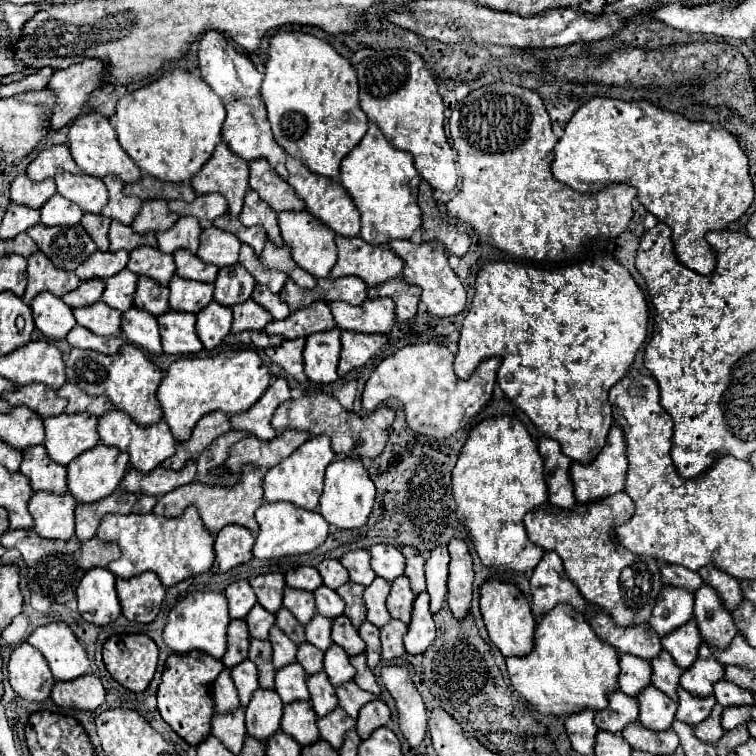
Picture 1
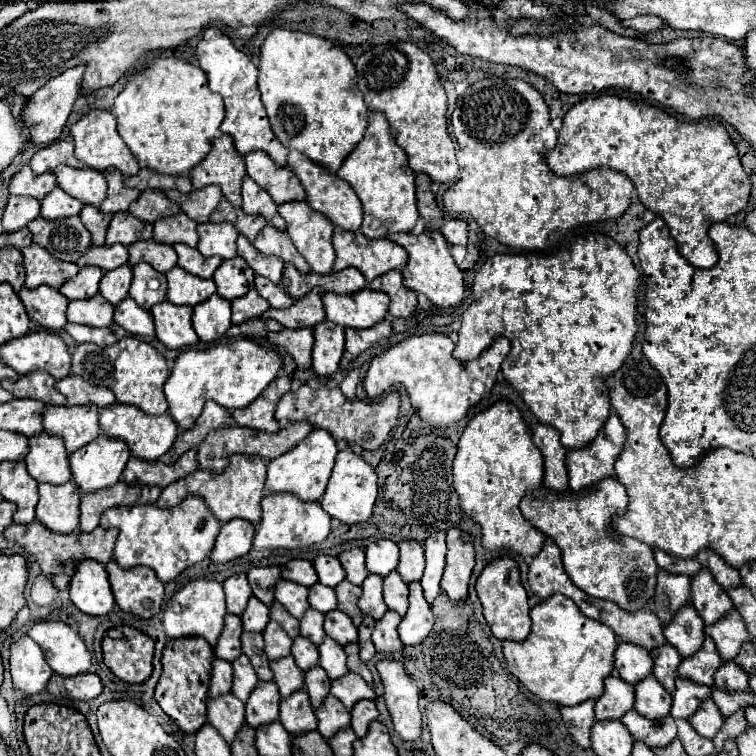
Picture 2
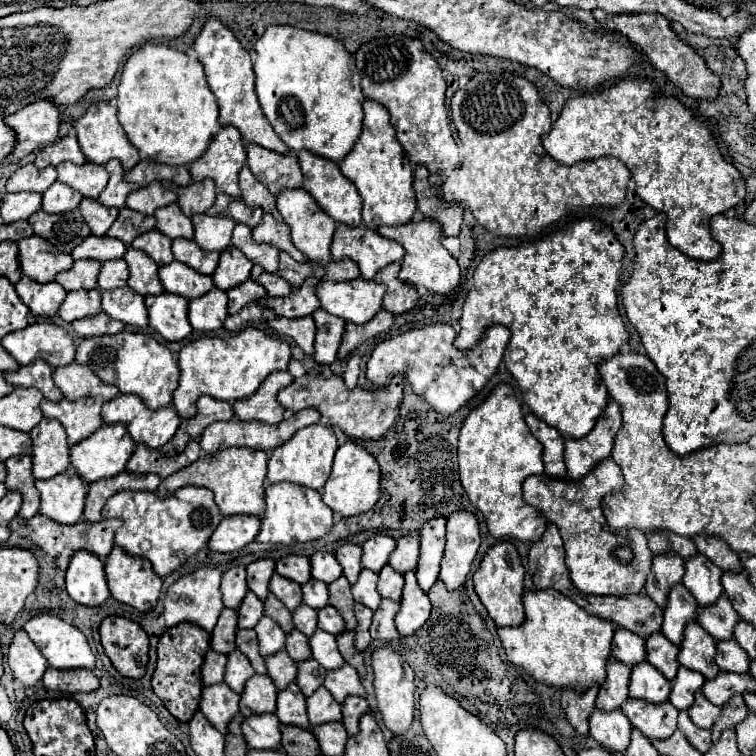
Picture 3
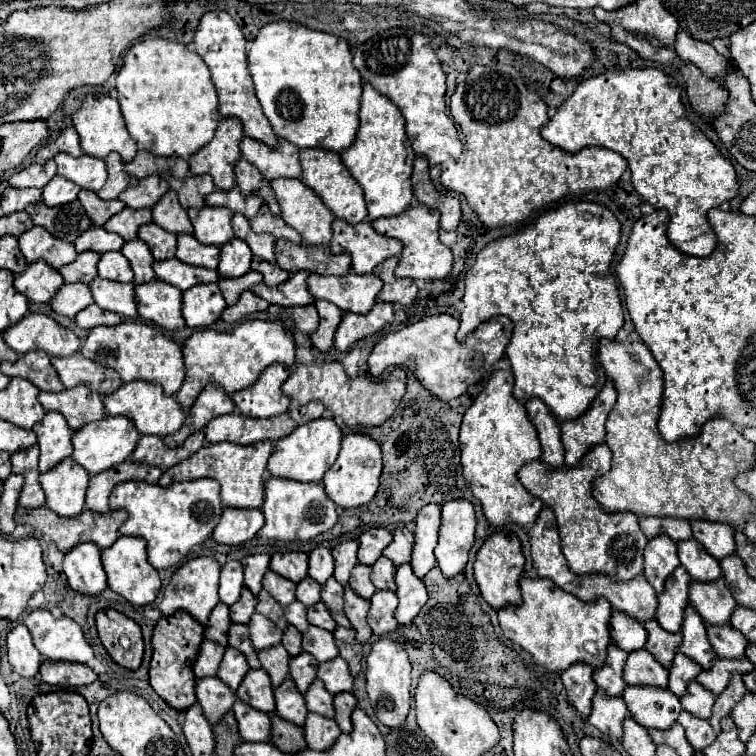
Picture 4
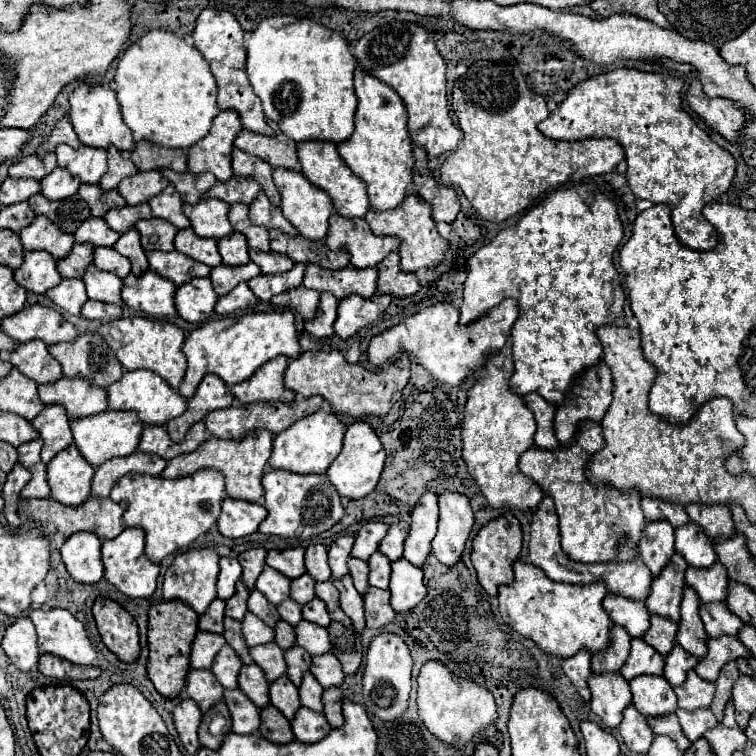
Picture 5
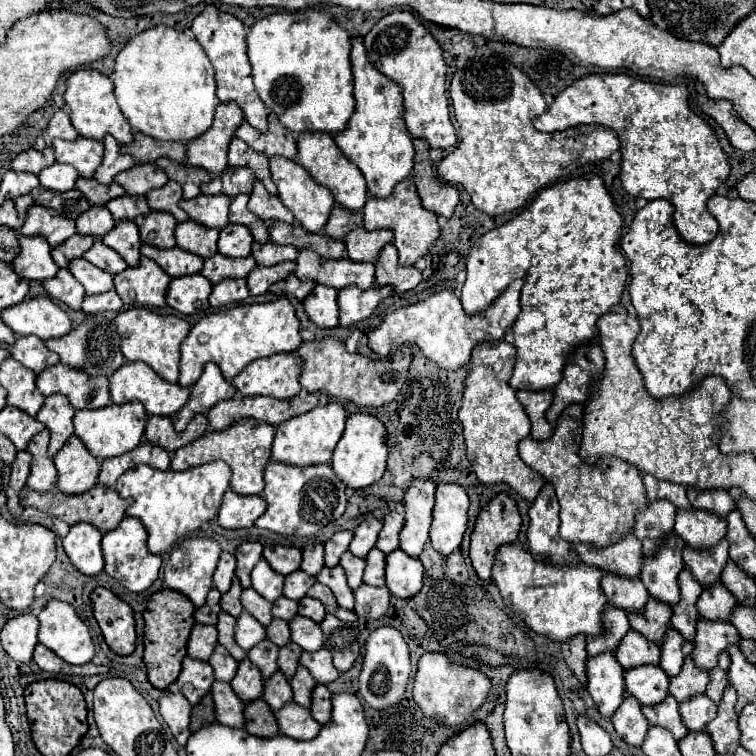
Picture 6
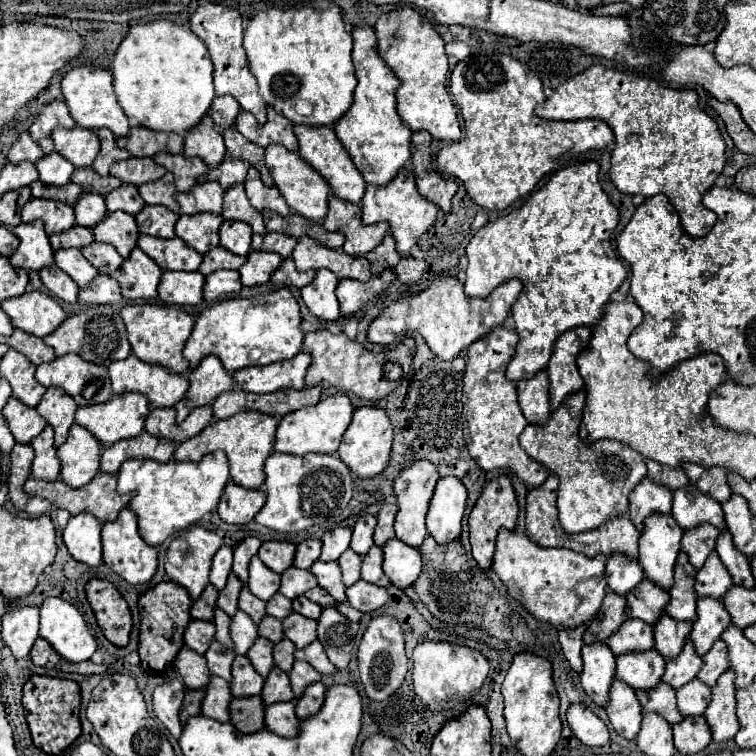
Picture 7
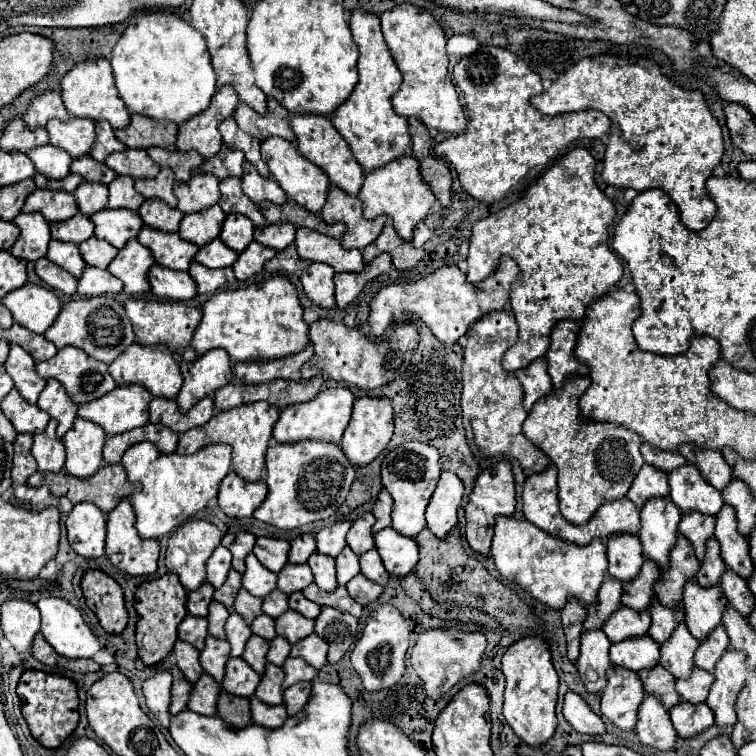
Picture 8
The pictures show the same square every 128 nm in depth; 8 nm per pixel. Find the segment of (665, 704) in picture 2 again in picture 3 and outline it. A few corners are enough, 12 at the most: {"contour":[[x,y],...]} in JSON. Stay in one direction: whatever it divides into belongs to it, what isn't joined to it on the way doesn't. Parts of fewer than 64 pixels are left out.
{"contour":[[648,662],[632,666],[630,696],[666,702],[670,680]]}

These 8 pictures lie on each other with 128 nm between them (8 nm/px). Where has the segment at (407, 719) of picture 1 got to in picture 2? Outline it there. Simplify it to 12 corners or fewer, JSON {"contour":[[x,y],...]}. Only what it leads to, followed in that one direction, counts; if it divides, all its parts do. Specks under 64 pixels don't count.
{"contour":[[380,660],[384,702],[396,734],[422,730],[416,682],[398,660]]}

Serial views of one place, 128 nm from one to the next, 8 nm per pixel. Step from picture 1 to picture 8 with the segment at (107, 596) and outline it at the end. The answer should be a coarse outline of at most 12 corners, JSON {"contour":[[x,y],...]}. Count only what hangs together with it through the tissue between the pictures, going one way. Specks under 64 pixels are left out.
{"contour":[[80,502],[66,518],[76,554],[104,554],[106,514]]}

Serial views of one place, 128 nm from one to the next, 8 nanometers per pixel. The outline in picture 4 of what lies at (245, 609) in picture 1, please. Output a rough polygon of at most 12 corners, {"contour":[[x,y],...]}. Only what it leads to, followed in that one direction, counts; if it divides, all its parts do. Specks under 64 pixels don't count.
{"contour":[[230,560],[220,574],[220,600],[234,604],[242,590],[242,564]]}

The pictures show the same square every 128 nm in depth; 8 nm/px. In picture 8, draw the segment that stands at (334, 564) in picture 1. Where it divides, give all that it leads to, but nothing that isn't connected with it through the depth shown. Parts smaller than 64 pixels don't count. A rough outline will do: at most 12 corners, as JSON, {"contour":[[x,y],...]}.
{"contour":[[310,534],[294,538],[288,562],[304,564],[316,552]]}

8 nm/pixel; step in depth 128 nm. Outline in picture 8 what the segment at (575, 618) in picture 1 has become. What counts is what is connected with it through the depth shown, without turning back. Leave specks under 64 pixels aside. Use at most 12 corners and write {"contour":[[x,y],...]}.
{"contour":[[498,516],[498,572],[536,600],[592,604],[608,570],[602,540],[578,546]]}

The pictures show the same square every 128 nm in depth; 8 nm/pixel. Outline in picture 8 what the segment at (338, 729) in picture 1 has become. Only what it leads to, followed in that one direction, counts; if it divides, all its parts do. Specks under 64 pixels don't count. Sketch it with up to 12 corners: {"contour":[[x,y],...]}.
{"contour":[[288,658],[282,666],[284,688],[314,680],[316,670],[302,658]]}

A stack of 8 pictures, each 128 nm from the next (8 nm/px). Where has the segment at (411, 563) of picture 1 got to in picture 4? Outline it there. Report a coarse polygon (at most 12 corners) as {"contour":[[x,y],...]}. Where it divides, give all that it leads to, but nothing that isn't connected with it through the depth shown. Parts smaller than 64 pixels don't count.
{"contour":[[404,526],[392,532],[394,540],[384,556],[394,566],[410,562],[414,534]]}

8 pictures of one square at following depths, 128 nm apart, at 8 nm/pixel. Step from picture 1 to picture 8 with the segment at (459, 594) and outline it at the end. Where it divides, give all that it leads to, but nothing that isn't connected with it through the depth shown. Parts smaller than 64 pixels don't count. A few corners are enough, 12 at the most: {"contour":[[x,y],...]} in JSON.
{"contour":[[442,472],[426,510],[428,528],[446,536],[458,524],[464,484]]}

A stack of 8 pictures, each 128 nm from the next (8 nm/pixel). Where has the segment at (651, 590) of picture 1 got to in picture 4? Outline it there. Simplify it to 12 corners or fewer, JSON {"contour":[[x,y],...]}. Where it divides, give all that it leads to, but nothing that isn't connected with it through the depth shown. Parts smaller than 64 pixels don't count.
{"contour":[[606,444],[578,466],[532,460],[518,470],[554,510],[576,574],[642,574],[648,540],[632,512],[604,512],[592,480]]}

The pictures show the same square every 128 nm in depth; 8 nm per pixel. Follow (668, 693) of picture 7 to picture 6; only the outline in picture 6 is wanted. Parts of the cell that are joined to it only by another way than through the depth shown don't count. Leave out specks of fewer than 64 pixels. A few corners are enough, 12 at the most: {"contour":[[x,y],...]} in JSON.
{"contour":[[670,694],[660,704],[642,706],[652,726],[670,730],[676,740],[688,728]]}

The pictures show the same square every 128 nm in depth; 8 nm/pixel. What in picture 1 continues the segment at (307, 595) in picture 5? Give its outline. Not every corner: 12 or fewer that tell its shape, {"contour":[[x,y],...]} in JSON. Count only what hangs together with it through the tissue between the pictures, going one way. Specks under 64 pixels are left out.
{"contour":[[328,586],[316,588],[318,614],[340,616],[342,598]]}

